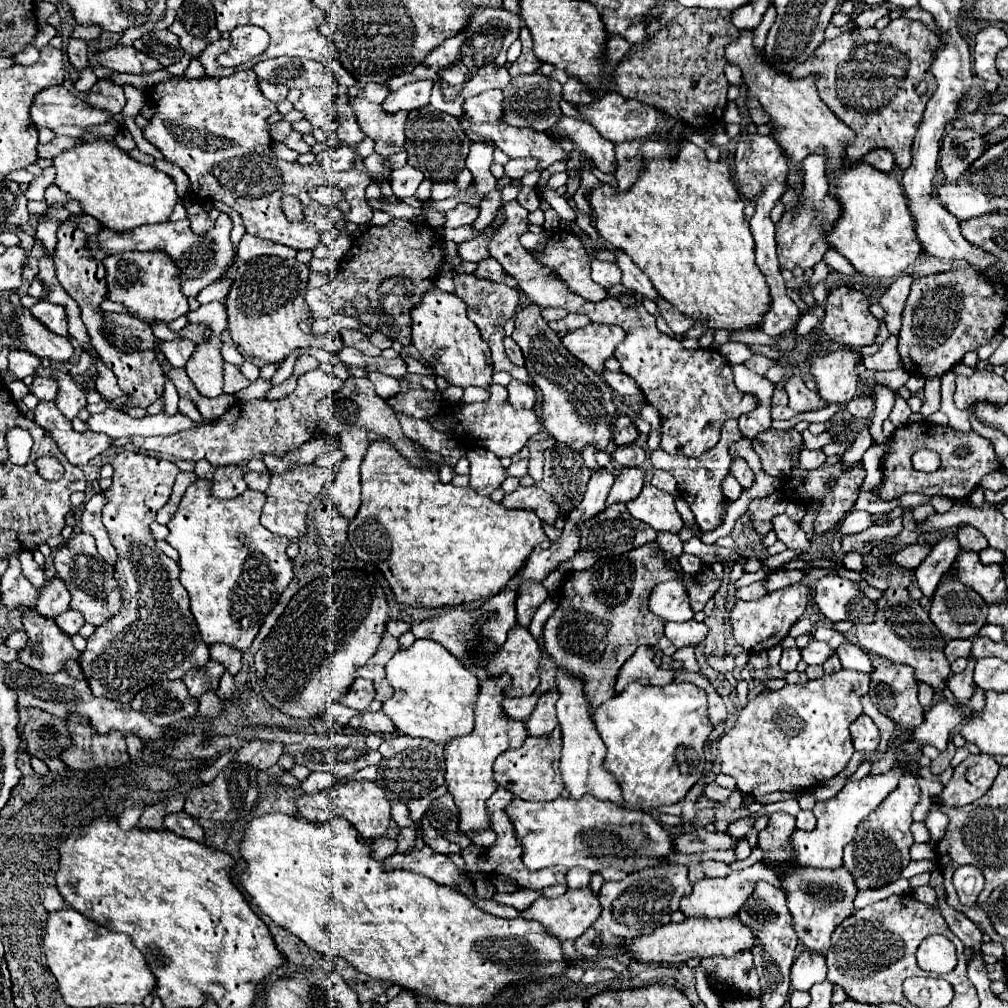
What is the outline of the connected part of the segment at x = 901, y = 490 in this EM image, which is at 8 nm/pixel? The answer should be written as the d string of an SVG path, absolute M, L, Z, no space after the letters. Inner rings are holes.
M928 421L906 423L892 433L890 449L882 457L882 463L880 463L882 483L878 489L878 497L882 501L892 501L892 499L902 497L904 493L922 493L928 497L942 495L942 497L948 497L952 501L962 501L980 485L980 479L984 475L998 471L998 467L1000 467L1000 463L996 459L992 443L974 431L962 433L962 431L956 431L952 427L942 427L942 425L928 423ZM960 445L966 445L970 449L968 457L954 455L956 447L960 447ZM918 449L932 449L932 451L940 453L942 465L936 473L920 473L912 467L910 457Z

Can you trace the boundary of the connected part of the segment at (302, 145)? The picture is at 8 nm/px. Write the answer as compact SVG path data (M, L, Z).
M292 131L286 139L284 139L284 143L290 147L290 149L294 149L296 153L308 153L310 151L310 145L302 139L302 135L300 133L296 133L296 131Z

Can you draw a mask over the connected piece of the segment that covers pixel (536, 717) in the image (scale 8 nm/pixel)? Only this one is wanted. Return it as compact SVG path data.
M550 689L544 695L540 695L536 711L526 721L526 729L528 729L530 735L542 737L542 735L548 735L548 733L554 731L554 727L558 725L558 721L556 721L556 701L558 701L556 689Z

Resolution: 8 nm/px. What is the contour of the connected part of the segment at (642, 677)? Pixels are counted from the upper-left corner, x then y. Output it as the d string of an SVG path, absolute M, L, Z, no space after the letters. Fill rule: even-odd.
M638 647L618 673L616 693L622 693L622 689L626 689L626 685L632 681L640 685L668 685L674 681L674 671L666 671L654 665L652 647Z

